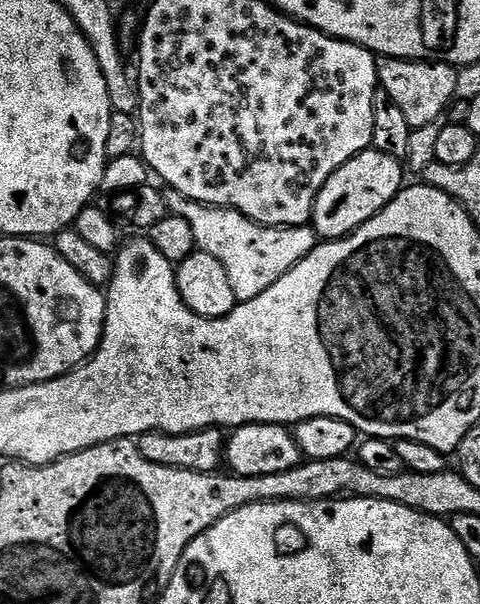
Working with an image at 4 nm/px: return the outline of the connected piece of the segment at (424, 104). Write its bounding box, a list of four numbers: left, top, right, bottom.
[378,58,459,128]

